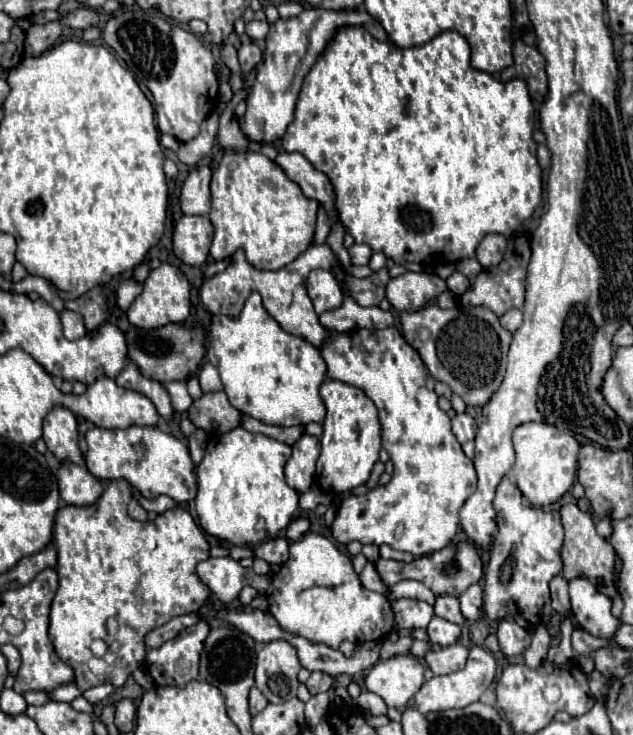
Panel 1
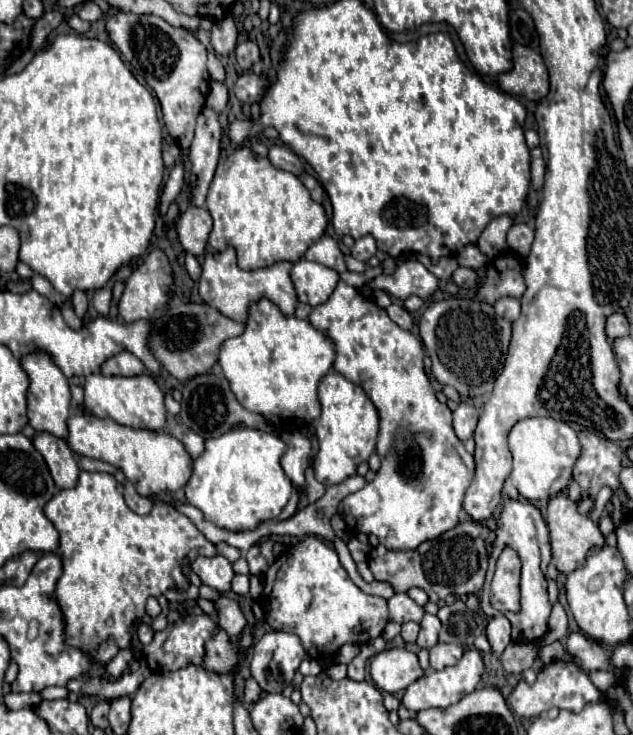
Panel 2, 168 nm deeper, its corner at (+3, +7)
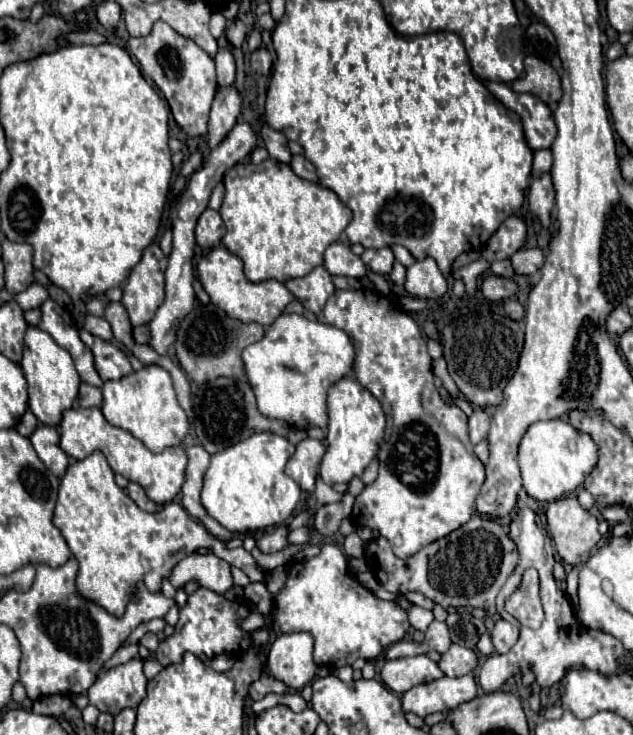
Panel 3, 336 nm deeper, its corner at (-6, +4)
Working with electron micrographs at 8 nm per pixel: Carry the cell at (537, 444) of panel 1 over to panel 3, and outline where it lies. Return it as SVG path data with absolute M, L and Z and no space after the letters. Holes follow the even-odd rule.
M566 420L534 422L522 436L518 448L518 462L522 470L524 490L538 502L552 502L582 486L598 460L598 448L592 438L576 430Z

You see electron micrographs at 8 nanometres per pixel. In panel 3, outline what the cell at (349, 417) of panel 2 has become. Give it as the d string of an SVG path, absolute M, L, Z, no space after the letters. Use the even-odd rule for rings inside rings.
M352 376L340 378L336 384L330 386L328 416L328 450L320 464L320 476L326 484L332 486L336 482L350 482L354 476L362 476L364 468L378 452L378 444L384 438L386 420L380 402L368 390L364 390L364 386L360 386L358 380L354 380Z

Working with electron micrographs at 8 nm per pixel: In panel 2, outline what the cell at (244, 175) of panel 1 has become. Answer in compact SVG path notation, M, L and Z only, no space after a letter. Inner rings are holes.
M237 147L219 161L207 209L213 217L209 245L217 251L233 247L239 267L245 271L279 261L297 263L329 225L323 205L311 199L297 175L273 167L267 157L259 157L249 147Z

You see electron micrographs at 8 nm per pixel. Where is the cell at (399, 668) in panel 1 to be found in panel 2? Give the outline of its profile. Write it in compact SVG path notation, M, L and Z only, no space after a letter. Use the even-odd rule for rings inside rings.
M387 649L371 659L369 675L381 691L399 693L417 681L425 671L419 659L409 649Z

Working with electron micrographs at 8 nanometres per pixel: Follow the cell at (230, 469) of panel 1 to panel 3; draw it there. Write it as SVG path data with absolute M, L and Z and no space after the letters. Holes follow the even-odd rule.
M258 432L246 438L244 442L236 442L224 448L222 452L212 454L210 466L204 474L204 488L202 488L202 506L206 508L206 512L230 532L256 532L288 520L302 494L300 486L290 476L284 474L284 466L290 458L290 446L292 444L286 438L274 432Z

